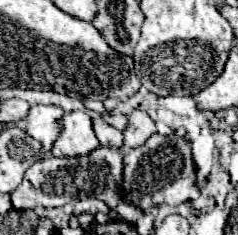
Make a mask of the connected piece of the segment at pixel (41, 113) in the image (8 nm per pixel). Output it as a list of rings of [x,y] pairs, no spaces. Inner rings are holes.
[[[32,105],[28,117],[26,117],[26,133],[32,135],[36,141],[42,143],[40,157],[46,157],[50,153],[52,143],[58,139],[62,127],[60,127],[60,117],[64,111],[54,105]]]

